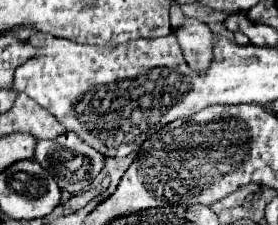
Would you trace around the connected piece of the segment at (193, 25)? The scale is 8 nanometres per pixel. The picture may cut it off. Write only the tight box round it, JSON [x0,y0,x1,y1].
[173,17,213,71]

